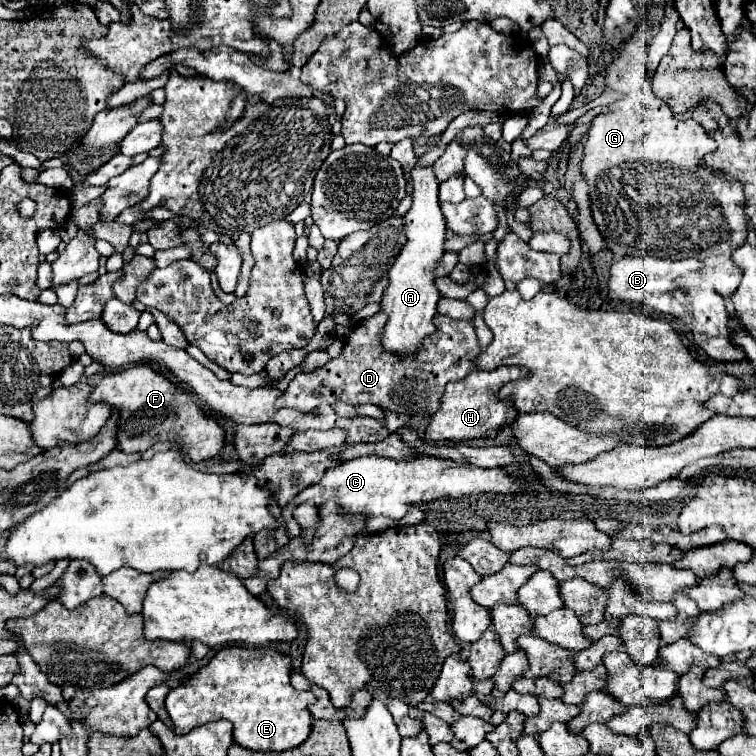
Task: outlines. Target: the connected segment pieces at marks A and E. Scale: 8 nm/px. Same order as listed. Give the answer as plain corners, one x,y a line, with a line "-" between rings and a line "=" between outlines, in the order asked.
415,166
411,172
413,182
413,204
411,210
405,214
405,236
407,242
403,250
399,252
393,268
389,270
389,288
385,290
385,296
381,300
381,312
389,316
385,328
383,328
383,346
385,350
407,356
413,354
421,344
423,338
435,332
433,316
437,312
437,302
441,298
437,286
435,286
435,270
445,254
443,242
447,238
445,218
439,208
439,182
433,174
433,168
421,168
=
225,646
207,666
169,692
165,706
173,720
173,730
185,734
199,724
225,718
233,722
233,740
243,748
277,752
291,750
303,744
311,732
311,714
307,706
313,704
315,696
313,692
295,690
289,684
289,676
291,658
275,648

